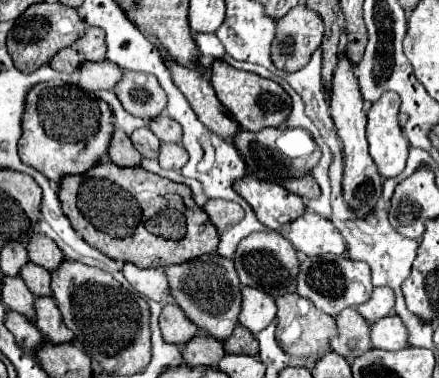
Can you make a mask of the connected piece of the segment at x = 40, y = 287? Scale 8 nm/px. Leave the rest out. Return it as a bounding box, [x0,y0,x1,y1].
[21,261,53,297]

